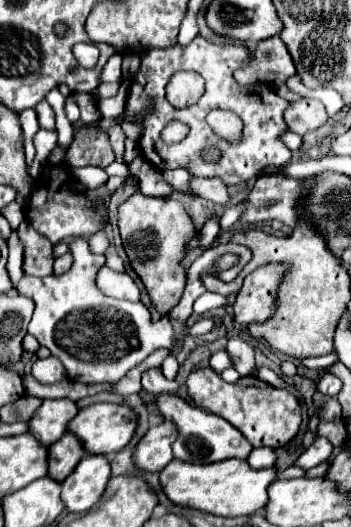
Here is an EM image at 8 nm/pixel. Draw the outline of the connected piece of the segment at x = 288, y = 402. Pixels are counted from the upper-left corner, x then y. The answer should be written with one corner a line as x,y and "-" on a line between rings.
199,369
187,377
187,391
197,407
227,419
241,433
245,433
245,437
253,447
265,447
265,445
273,449
285,447
299,433
301,427
299,401
289,391
275,389
257,377
243,377
239,379
239,383
231,385
225,383
215,371

